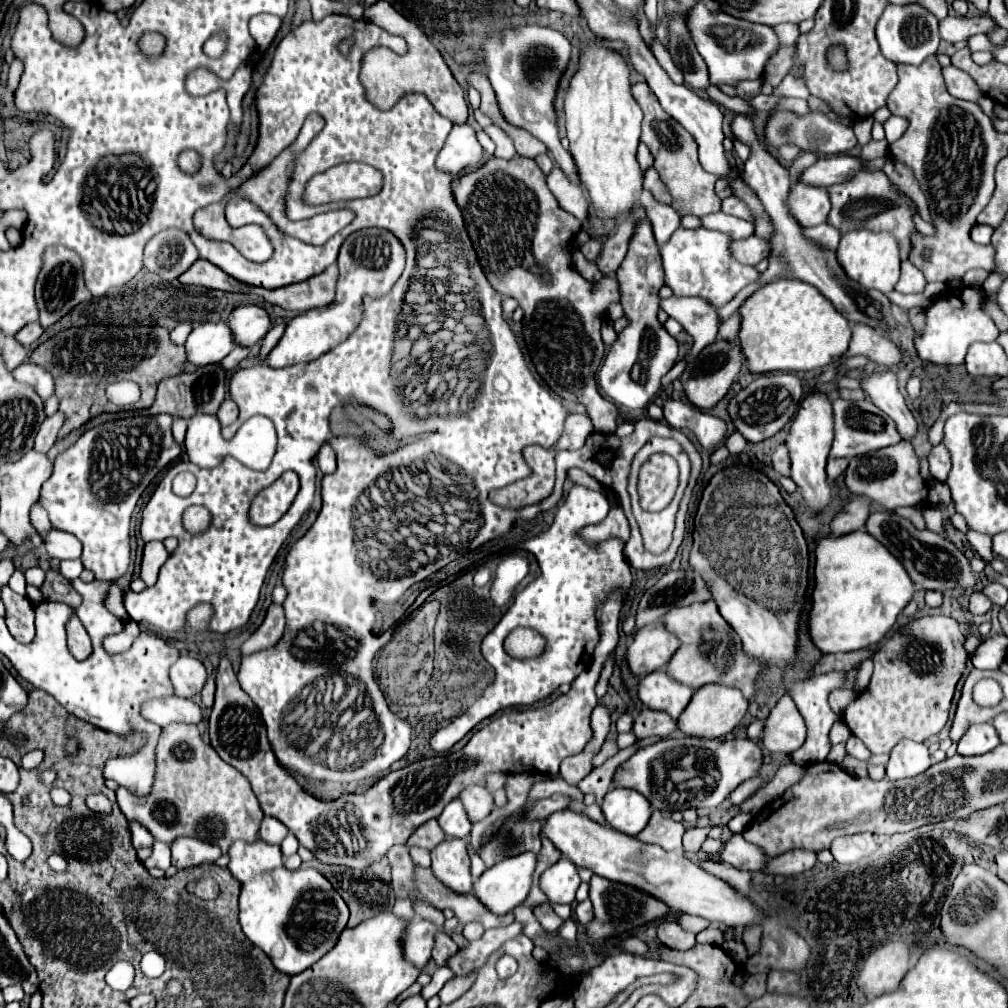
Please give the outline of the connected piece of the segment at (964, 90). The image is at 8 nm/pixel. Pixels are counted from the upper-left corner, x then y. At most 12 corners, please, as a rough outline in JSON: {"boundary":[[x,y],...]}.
{"boundary":[[950,65],[942,69],[948,93],[956,99],[982,97],[968,73]]}

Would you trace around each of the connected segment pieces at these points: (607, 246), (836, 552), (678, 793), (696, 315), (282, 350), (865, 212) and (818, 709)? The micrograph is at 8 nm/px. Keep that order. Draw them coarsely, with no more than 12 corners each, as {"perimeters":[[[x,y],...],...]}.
{"perimeters":[[[642,205],[618,225],[596,259],[604,275],[614,275],[626,257],[636,219],[648,219]],[[866,531],[816,547],[822,653],[880,643],[914,583]],[[666,739],[612,775],[654,809],[712,809],[756,777],[750,739]],[[672,295],[660,307],[696,345],[662,378],[666,388],[718,333],[716,309],[700,297]],[[360,229],[338,255],[334,303],[296,315],[270,367],[318,359],[386,295],[404,249]],[[884,171],[828,187],[828,223],[892,231],[910,255],[916,203]],[[840,671],[796,679],[790,689],[808,737],[794,763],[826,761],[836,721],[828,695],[846,687]]]}

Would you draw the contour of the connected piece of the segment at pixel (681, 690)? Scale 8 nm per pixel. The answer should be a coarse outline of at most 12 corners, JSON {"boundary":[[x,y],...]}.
{"boundary":[[666,671],[642,677],[638,697],[648,709],[680,717],[694,691]]}

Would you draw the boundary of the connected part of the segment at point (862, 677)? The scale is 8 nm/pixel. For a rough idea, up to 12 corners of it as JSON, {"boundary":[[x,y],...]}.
{"boundary":[[871,659],[858,669],[854,691],[862,692],[873,673]]}

